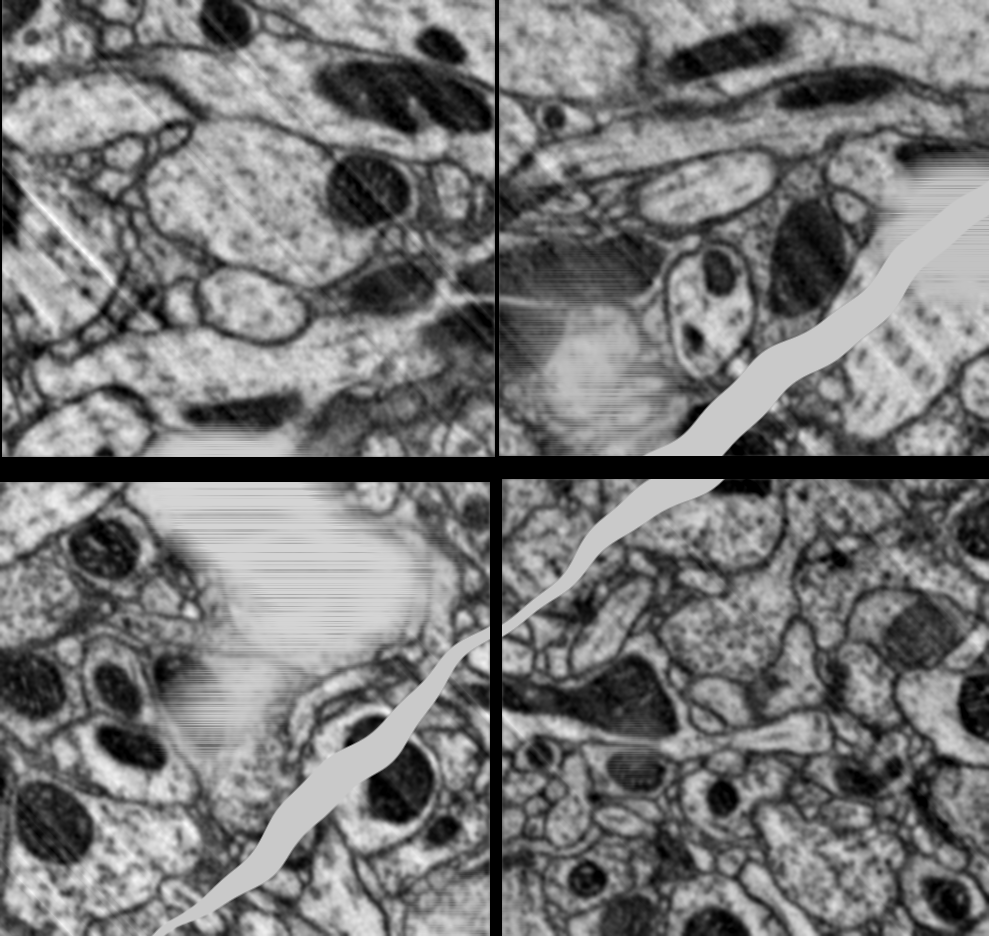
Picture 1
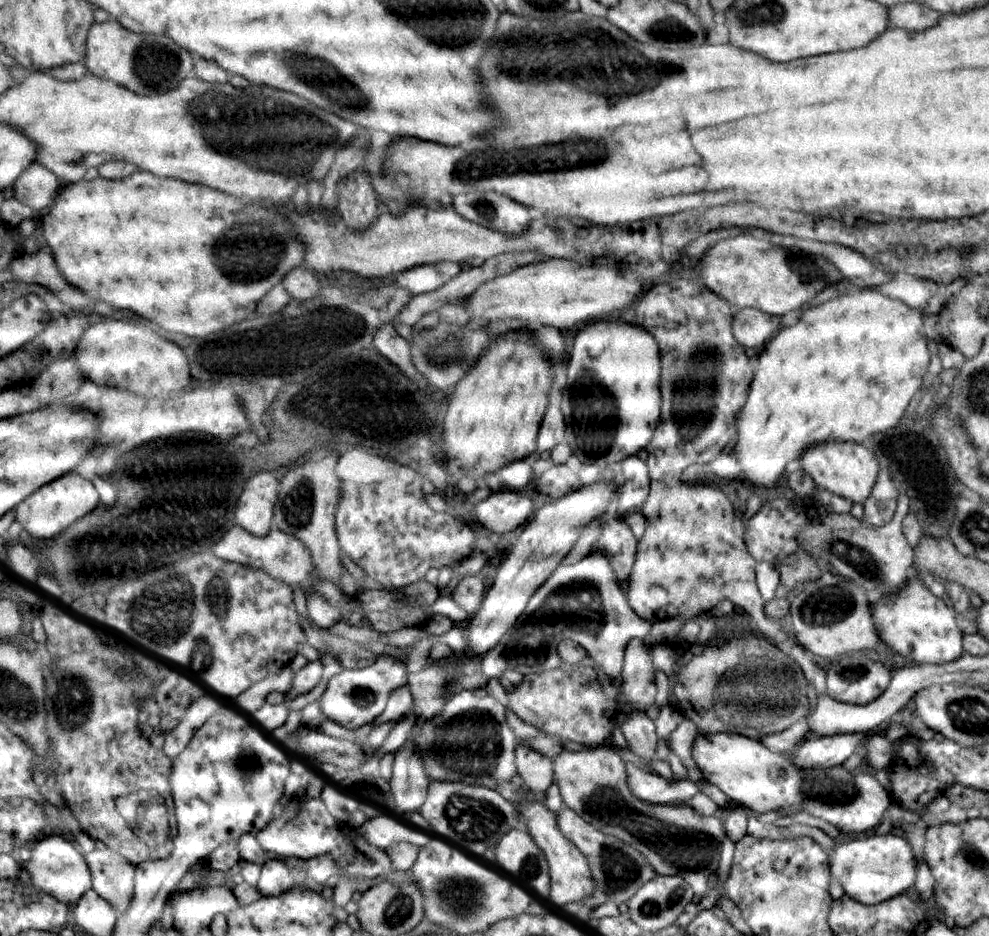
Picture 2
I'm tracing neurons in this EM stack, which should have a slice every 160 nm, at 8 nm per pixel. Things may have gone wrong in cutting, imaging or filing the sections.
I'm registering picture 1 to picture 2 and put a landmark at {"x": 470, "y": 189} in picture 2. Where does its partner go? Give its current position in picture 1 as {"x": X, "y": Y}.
{"x": 549, "y": 118}

